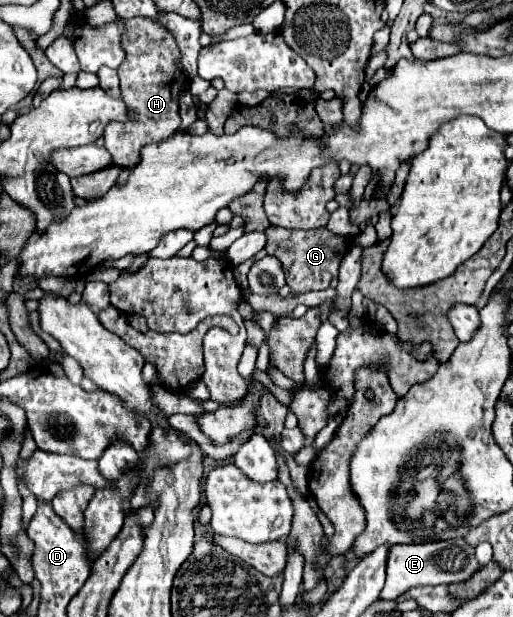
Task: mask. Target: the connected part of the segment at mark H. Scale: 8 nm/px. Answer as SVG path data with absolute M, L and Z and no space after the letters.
M137 16L137 18L129 18L125 24L127 24L127 30L123 34L123 48L125 48L127 56L121 62L121 66L117 68L117 72L119 72L119 80L121 80L121 96L125 98L131 116L127 122L111 122L105 128L105 148L113 156L115 164L131 168L137 164L139 150L143 146L153 144L153 142L161 142L161 140L169 138L173 132L177 132L177 128L181 124L179 122L179 94L189 90L191 80L177 66L179 58L181 58L181 50L179 50L175 38L169 34L169 30L163 28L161 22L153 22L149 18Z

